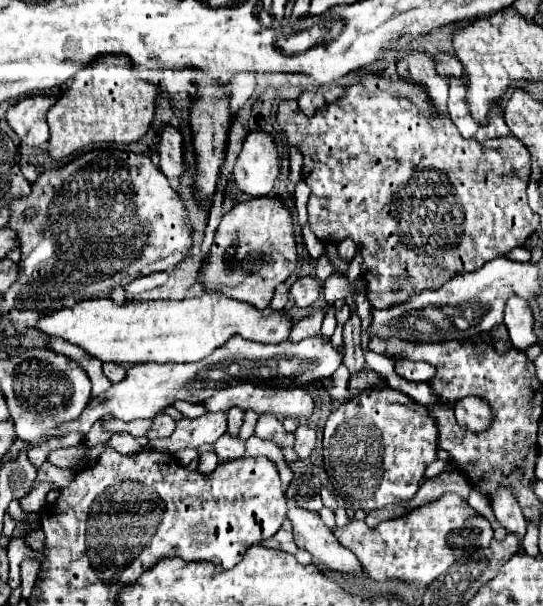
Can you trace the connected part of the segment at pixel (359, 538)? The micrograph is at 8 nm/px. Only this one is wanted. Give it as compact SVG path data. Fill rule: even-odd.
M445 494L441 500L415 508L403 518L381 522L375 528L369 528L363 520L353 520L343 528L333 528L333 534L341 546L349 548L359 558L369 578L379 582L397 578L417 588L425 588L437 576L445 574L457 558L471 550L471 546L489 546L493 540L489 520L473 512L457 494Z

